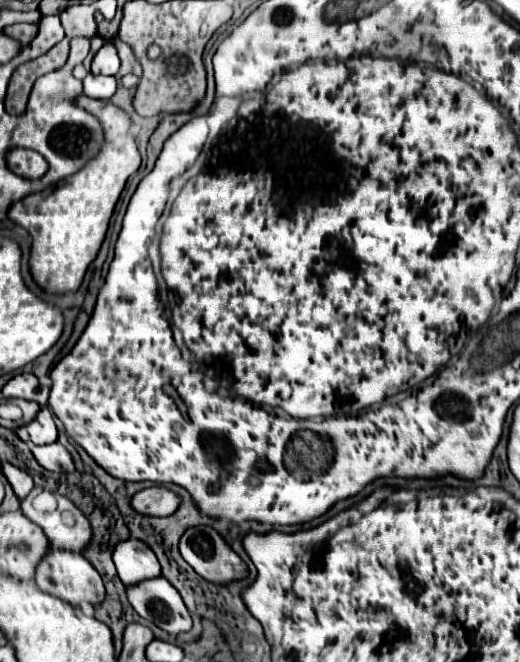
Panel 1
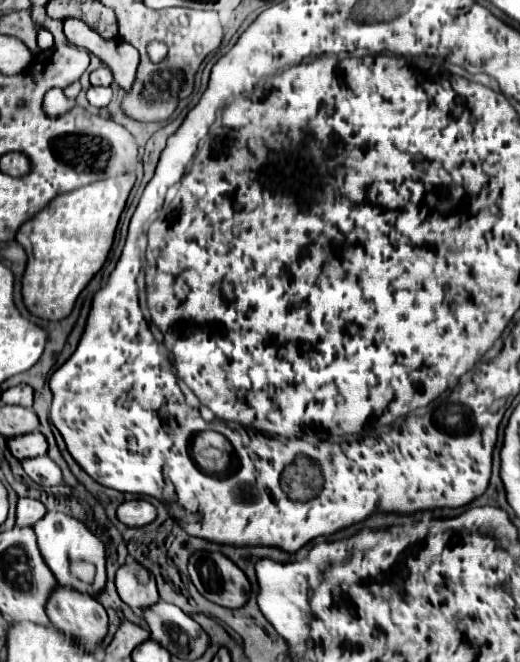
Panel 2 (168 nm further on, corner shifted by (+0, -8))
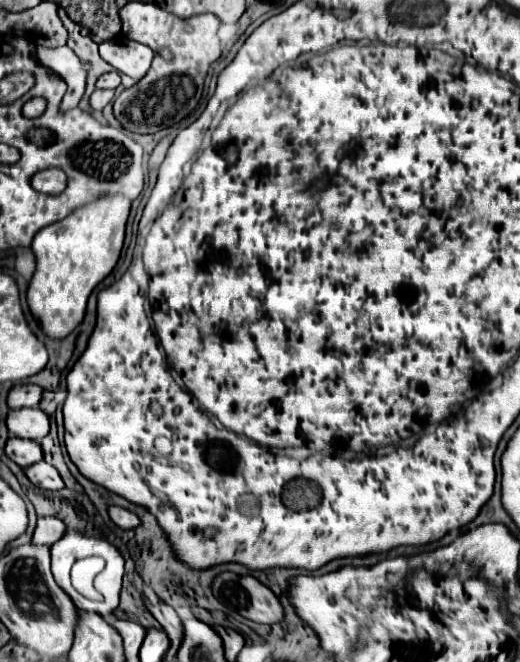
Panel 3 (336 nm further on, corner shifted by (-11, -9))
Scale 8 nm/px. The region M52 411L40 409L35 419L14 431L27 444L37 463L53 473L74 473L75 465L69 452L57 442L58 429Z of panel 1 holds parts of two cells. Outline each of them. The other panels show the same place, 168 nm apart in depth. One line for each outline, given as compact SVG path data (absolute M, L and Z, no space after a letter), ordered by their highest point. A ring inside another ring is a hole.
M40 409L35 419L25 425L20 425L14 431L24 443L35 445L54 444L57 441L58 429L53 420L52 411Z
M55 441L54 444L47 445L27 443L27 447L32 452L35 460L37 460L37 463L48 472L74 473L75 465L73 464L72 456L59 442Z

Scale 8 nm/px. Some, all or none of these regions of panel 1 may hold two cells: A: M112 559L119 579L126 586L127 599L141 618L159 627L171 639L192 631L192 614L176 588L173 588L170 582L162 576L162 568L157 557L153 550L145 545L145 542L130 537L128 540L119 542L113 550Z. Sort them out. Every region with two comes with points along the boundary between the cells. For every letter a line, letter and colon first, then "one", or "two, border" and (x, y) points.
A: two, border (161, 576), (152, 577), (126, 587)

